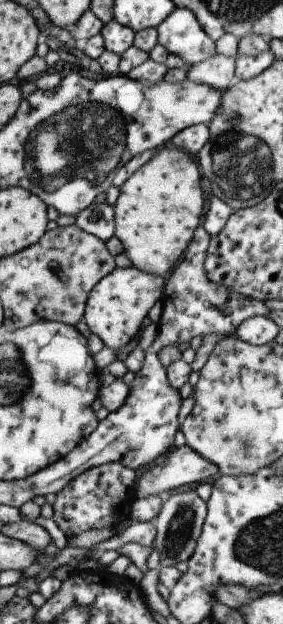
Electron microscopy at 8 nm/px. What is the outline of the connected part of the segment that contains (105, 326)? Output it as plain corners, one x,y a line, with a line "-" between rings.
115,267
88,292
82,318
90,330
110,350
119,350
127,345
136,333
153,304
161,299
165,279
141,272
135,267

